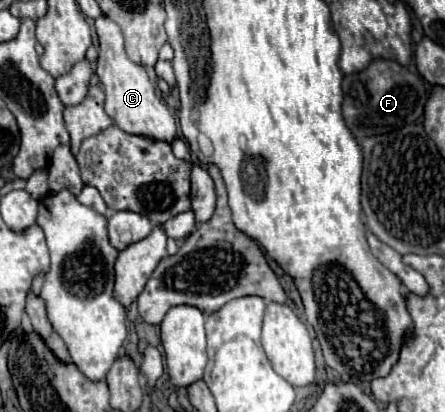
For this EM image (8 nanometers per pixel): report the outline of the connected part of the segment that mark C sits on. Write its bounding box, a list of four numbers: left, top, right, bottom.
[95,17,177,143]

